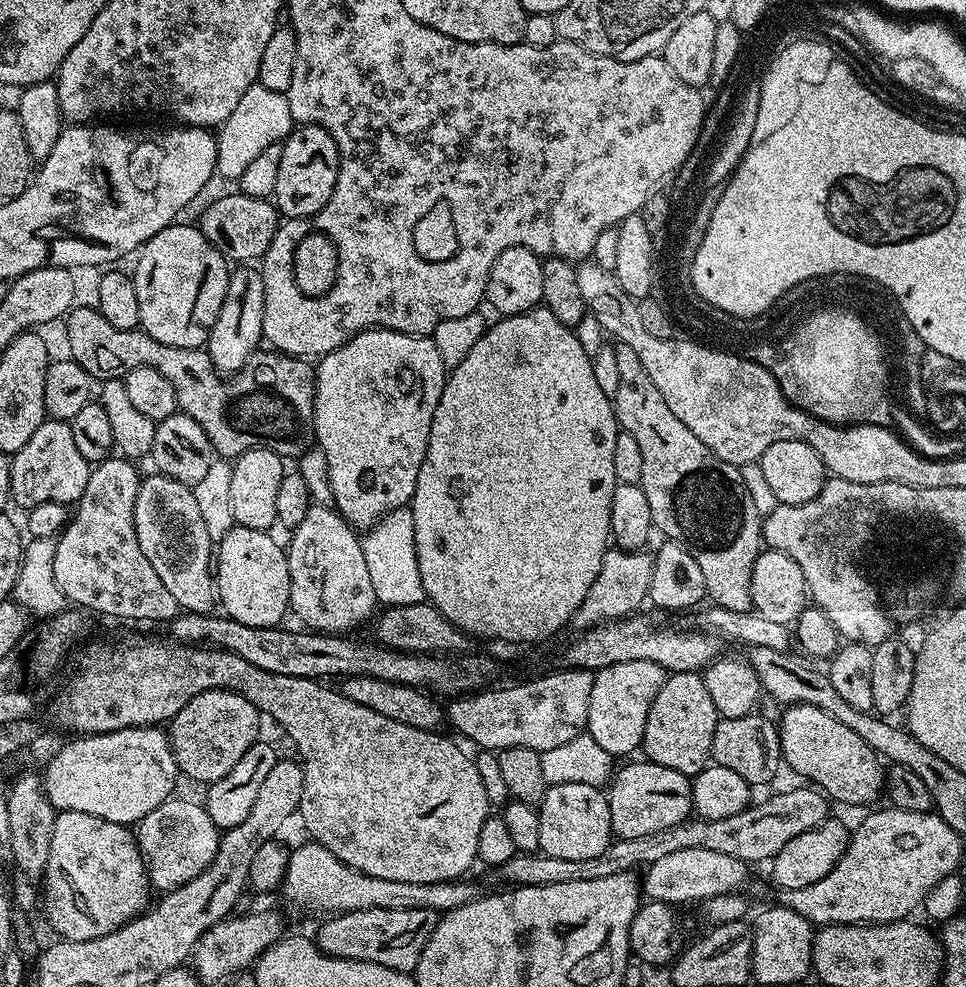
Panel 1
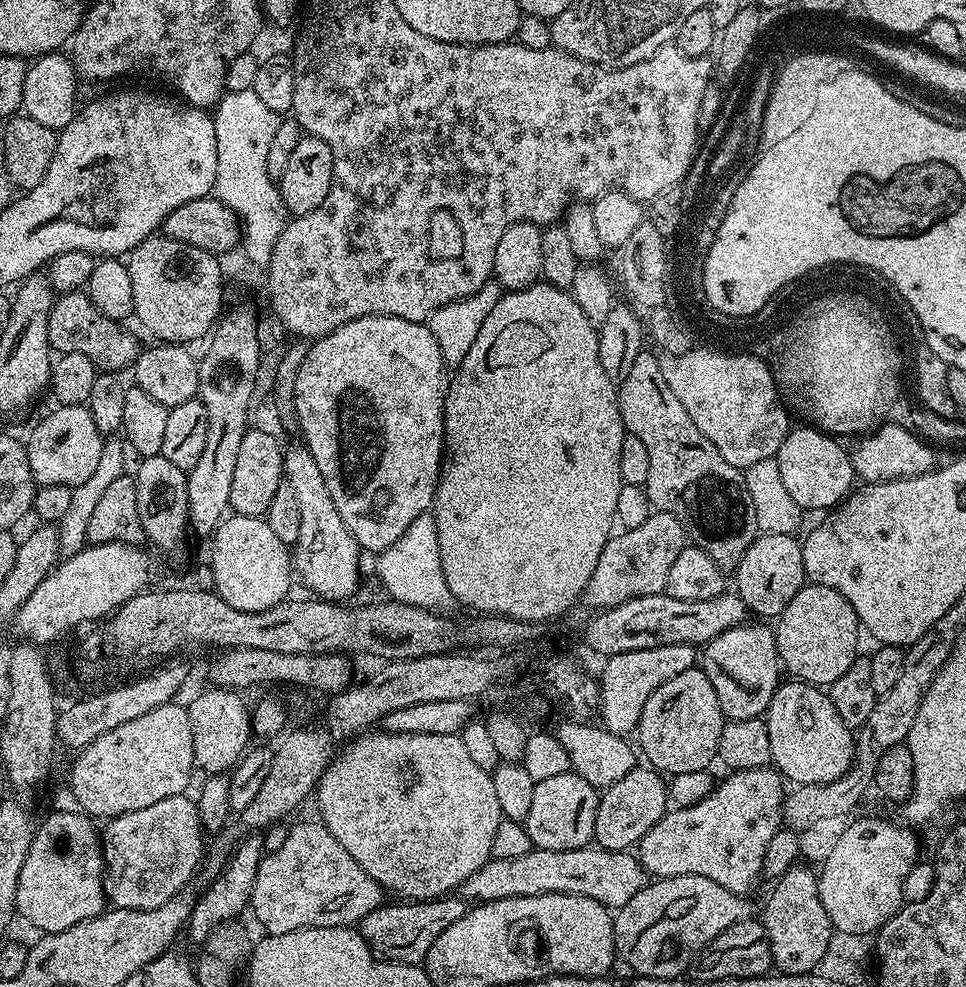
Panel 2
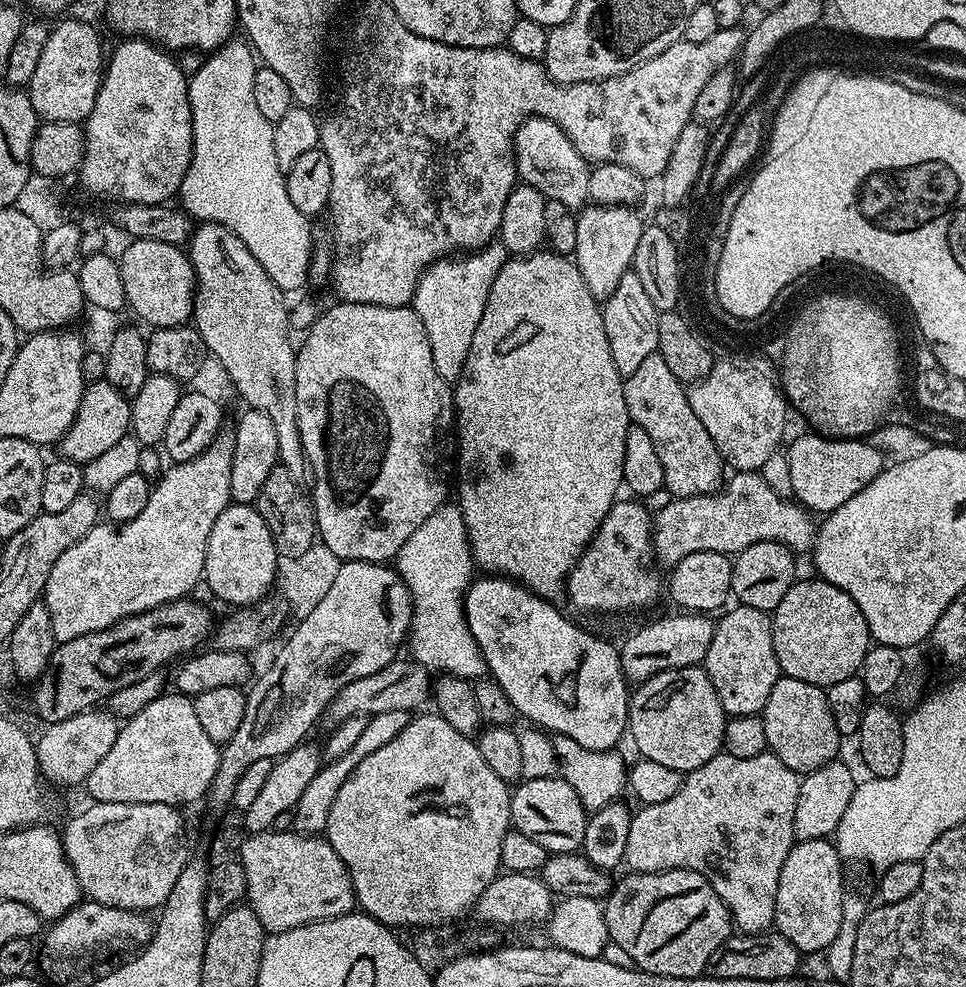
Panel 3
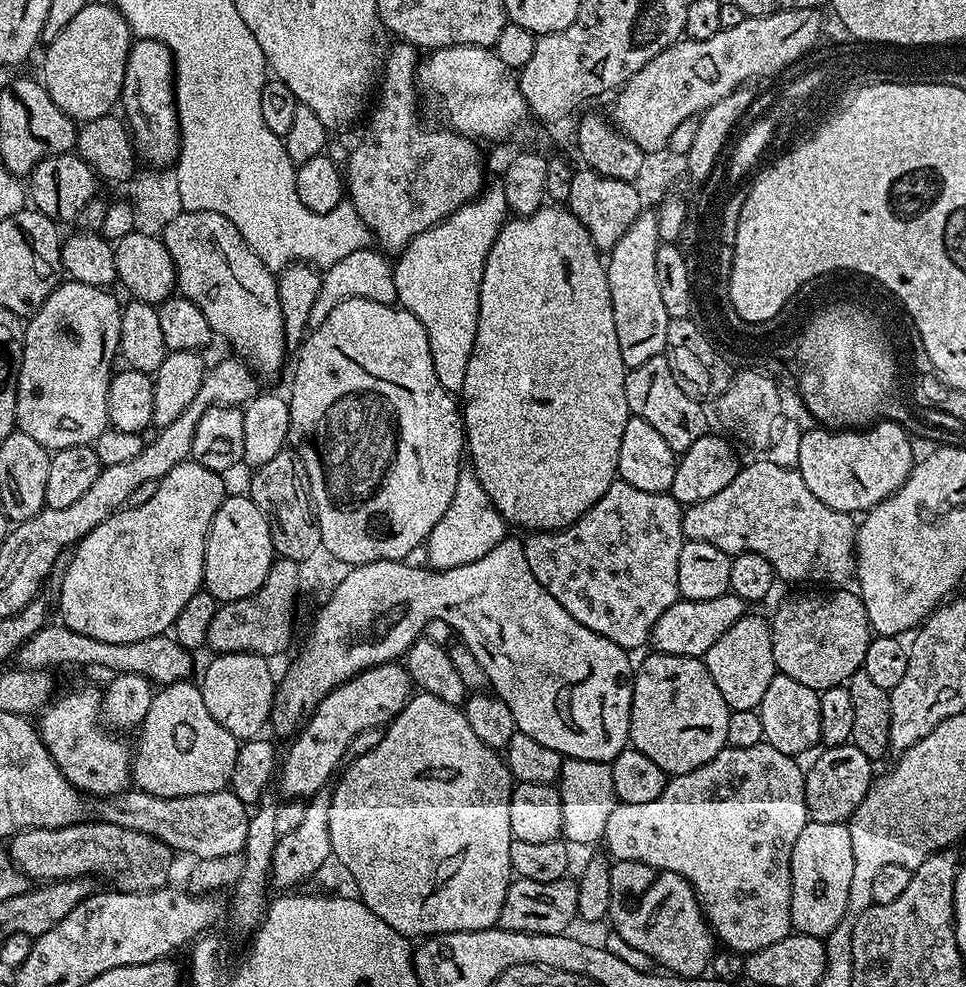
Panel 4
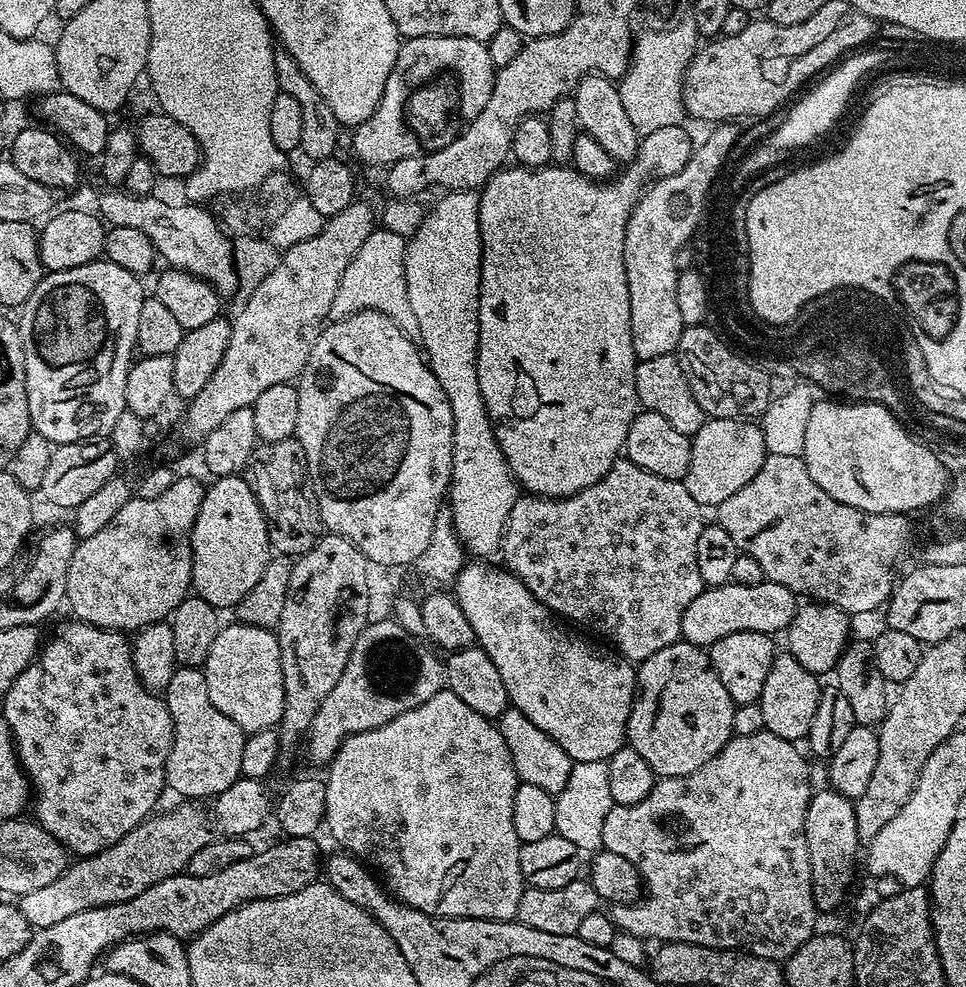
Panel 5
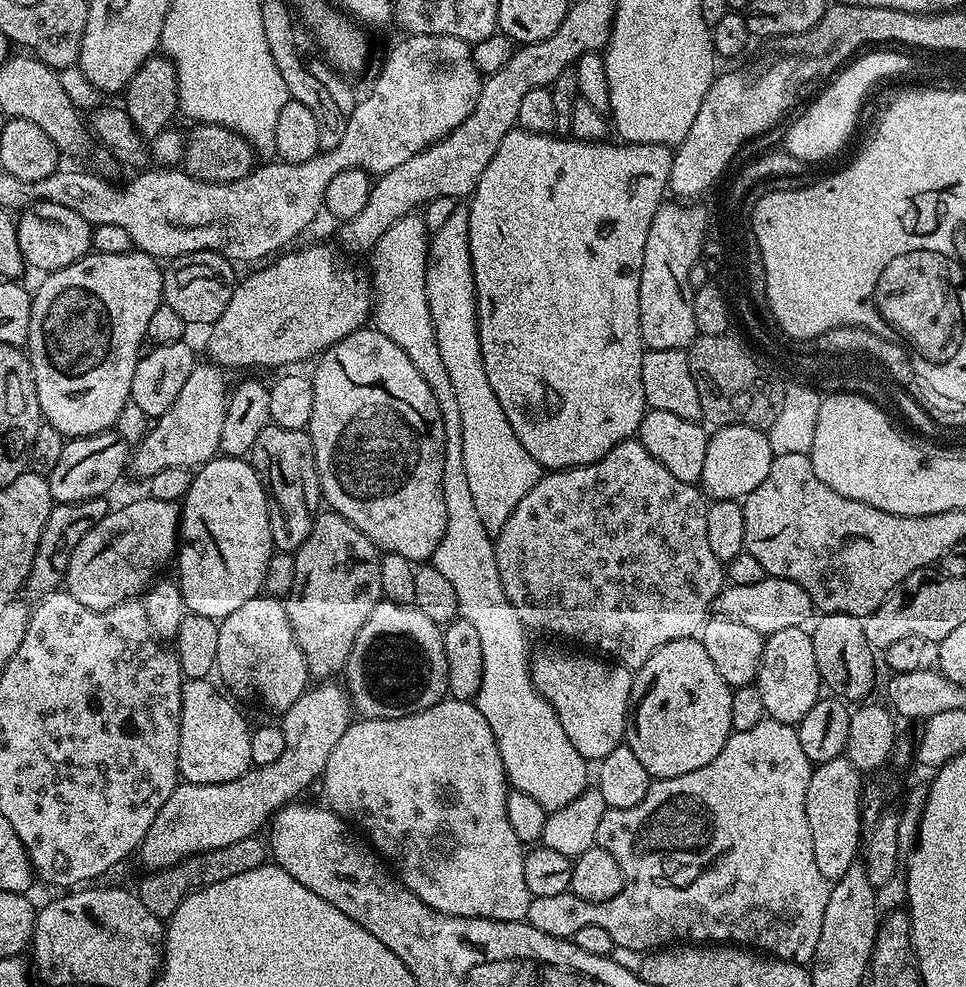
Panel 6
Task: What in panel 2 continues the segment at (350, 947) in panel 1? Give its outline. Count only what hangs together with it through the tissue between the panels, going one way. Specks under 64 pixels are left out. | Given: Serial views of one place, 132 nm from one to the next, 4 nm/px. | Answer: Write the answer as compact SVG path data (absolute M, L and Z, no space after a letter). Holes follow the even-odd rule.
M449 894L438 900L423 902L385 902L375 908L366 918L362 918L358 931L377 957L394 964L423 965L428 957L430 946L434 946L434 938L446 930L446 926L454 926L462 914L470 907L469 901L460 899L459 895Z

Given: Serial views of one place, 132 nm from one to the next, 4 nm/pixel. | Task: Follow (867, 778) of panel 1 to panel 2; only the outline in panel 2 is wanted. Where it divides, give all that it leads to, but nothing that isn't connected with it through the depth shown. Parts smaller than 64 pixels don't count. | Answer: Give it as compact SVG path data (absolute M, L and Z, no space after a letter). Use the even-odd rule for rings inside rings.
M789 679L777 688L766 713L770 754L775 771L793 785L829 784L850 770L856 753L853 729L838 718L834 702L823 687Z

